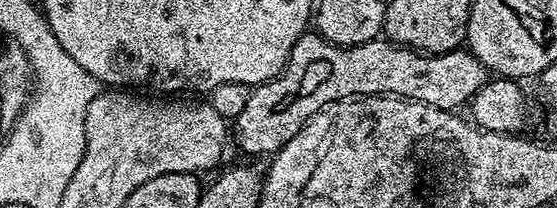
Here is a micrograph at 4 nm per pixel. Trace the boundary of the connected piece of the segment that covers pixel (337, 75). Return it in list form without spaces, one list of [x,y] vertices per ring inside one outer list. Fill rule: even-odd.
[[[305,33],[294,45],[287,65],[279,75],[265,83],[252,87],[250,101],[246,101],[242,113],[234,120],[234,143],[248,155],[275,156],[285,145],[326,105],[340,99],[351,99],[366,95],[396,96],[425,103],[443,111],[455,112],[456,107],[467,104],[490,79],[488,68],[482,66],[467,49],[447,51],[441,55],[426,55],[410,47],[398,47],[383,37],[377,37],[361,47],[339,47],[326,41],[318,33]]]

